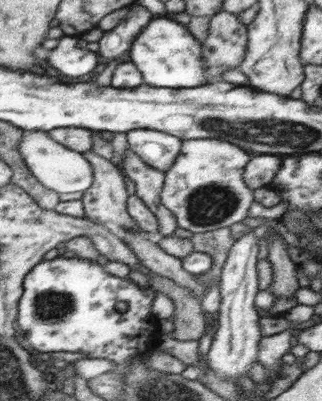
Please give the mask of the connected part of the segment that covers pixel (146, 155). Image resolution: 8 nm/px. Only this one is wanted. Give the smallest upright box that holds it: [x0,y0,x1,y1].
[126,129,182,173]

